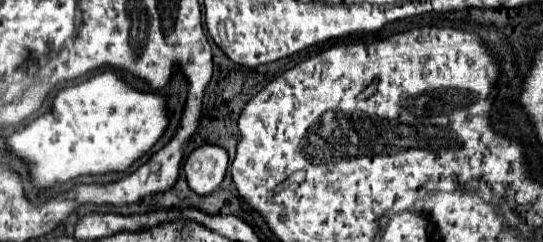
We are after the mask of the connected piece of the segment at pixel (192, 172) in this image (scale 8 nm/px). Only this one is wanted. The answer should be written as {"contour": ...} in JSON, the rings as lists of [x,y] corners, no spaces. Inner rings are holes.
{"contour":[[[209,143],[199,145],[185,161],[185,175],[189,187],[199,195],[213,193],[225,177],[227,163],[229,155],[223,147]]]}

